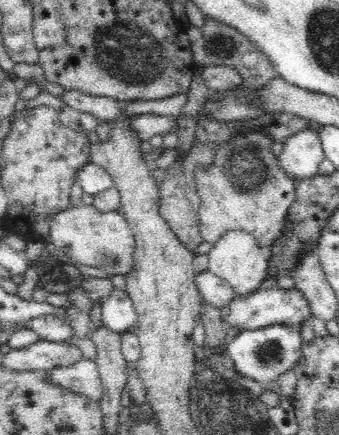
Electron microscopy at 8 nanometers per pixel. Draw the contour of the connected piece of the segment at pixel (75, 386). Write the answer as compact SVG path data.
M80 359L67 367L58 367L46 371L48 381L60 385L81 396L92 400L102 400L102 381L97 364L90 359Z

